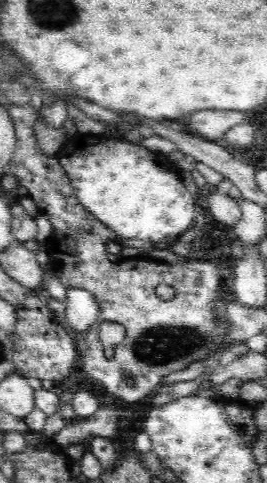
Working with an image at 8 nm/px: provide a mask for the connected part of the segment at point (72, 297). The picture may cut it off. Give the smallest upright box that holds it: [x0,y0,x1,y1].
[66,286,99,332]

